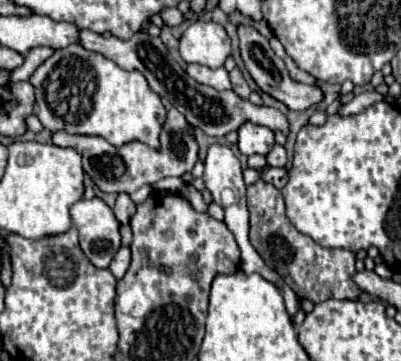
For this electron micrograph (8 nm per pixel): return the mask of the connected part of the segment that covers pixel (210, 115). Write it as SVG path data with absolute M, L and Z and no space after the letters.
M82 29L80 45L90 49L90 51L102 53L106 59L114 61L118 67L122 67L126 71L140 71L146 77L148 87L154 93L168 99L188 119L188 123L192 127L202 129L206 135L224 137L230 131L238 131L240 125L246 121L250 121L254 125L270 127L272 131L282 131L284 135L288 133L288 119L276 107L252 105L246 99L238 99L238 95L234 95L234 91L218 91L218 89L212 89L208 85L202 85L202 83L190 79L190 75L186 75L186 71L170 57L170 53L164 47L164 43L160 41L160 37L150 37L148 33L138 31L130 39L122 41L114 35L104 37L100 33L92 33L92 31Z

